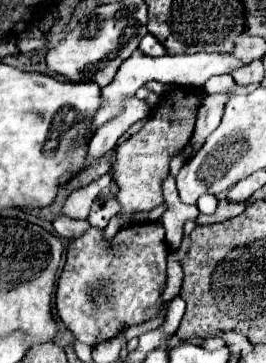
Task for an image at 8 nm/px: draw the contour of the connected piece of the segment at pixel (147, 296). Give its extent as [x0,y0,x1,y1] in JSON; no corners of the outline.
[56,223,168,347]

